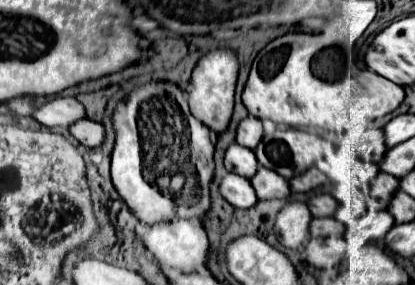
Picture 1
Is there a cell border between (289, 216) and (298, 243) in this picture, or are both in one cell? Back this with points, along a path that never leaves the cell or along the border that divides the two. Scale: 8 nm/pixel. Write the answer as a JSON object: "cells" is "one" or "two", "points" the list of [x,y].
{"cells":"one","points":[[296,230]]}

